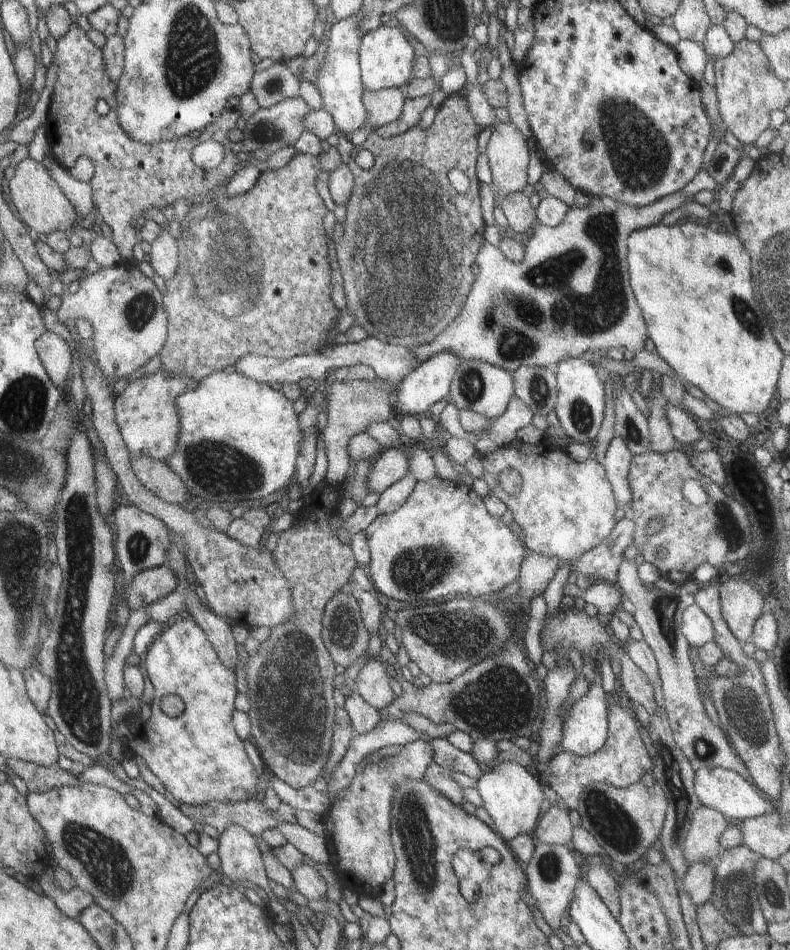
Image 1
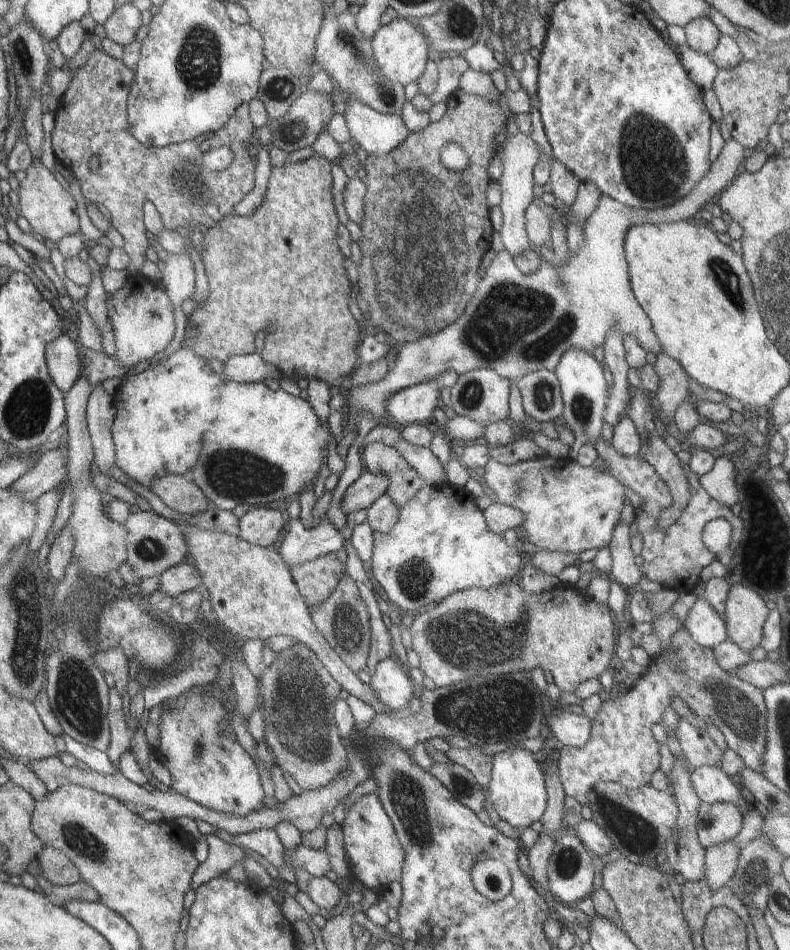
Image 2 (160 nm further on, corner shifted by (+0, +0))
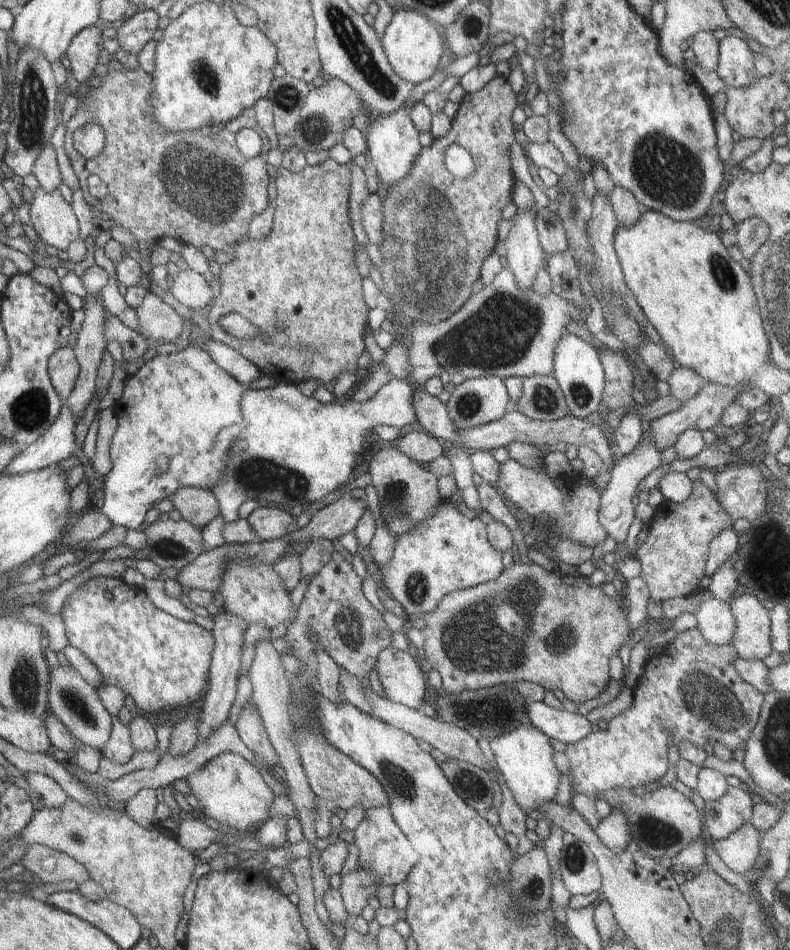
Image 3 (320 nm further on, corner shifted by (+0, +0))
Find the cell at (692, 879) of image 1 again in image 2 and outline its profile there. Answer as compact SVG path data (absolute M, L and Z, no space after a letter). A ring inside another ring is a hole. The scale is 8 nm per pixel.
M733 840L707 848L705 852L704 880L713 891L730 884L737 869L740 853L740 846Z

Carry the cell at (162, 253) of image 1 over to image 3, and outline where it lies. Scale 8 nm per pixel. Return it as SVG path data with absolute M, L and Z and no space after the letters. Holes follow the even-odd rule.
M192 269L179 272L174 276L174 285L170 290L174 298L188 306L192 311L200 311L211 304L216 296L215 285L211 285L200 273Z

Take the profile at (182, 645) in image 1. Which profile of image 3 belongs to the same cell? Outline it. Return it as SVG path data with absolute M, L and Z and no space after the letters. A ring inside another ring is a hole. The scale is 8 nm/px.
M222 753L215 756L186 779L192 794L197 798L200 811L220 825L226 824L243 833L256 825L261 828L269 819L275 795L257 768L239 754Z

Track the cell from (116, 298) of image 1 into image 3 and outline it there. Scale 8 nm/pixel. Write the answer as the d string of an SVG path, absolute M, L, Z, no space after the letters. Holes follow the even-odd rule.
M148 292L135 313L140 325L138 333L145 338L148 348L174 343L182 334L183 317L152 292Z

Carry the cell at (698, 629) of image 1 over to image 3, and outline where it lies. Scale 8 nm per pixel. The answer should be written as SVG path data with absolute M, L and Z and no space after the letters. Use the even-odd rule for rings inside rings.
M698 590L698 595L705 593L704 601L696 612L697 628L701 635L712 644L728 645L734 638L736 619L729 602L710 597L706 590Z

